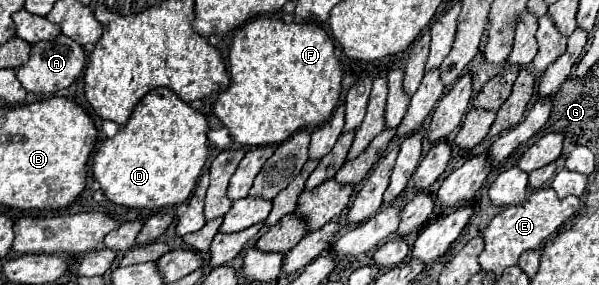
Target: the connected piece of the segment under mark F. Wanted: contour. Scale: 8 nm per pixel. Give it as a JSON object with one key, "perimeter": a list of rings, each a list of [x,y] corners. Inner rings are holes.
{"perimeter":[[[258,16],[234,32],[228,54],[228,74],[230,86],[218,96],[214,114],[230,130],[230,136],[236,144],[250,148],[280,144],[300,128],[312,130],[320,126],[320,122],[326,122],[336,108],[342,90],[342,68],[334,56],[332,38],[312,22],[286,24],[270,16]]]}

